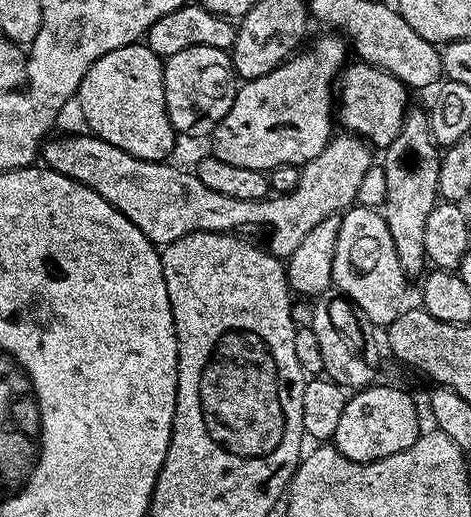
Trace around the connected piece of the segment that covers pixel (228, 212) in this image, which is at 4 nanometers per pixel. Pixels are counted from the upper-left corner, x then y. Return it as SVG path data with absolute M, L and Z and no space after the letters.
M345 131L331 136L329 143L316 155L314 159L301 166L302 174L300 183L287 193L267 196L265 201L245 201L244 199L231 199L229 195L220 195L220 191L212 191L200 183L197 172L181 173L176 166L166 161L145 161L128 155L128 151L120 151L120 147L112 147L112 143L104 143L104 139L91 135L89 132L66 133L63 137L51 135L42 142L40 150L40 161L45 168L56 171L100 195L120 215L124 215L133 225L142 232L146 238L156 247L165 247L172 244L176 239L193 233L225 233L233 234L234 229L250 229L253 225L259 225L270 233L278 236L278 249L276 253L279 258L285 259L296 251L300 239L320 223L320 219L341 214L351 208L356 202L357 191L363 176L367 174L372 164L372 149L362 138L354 136Z

